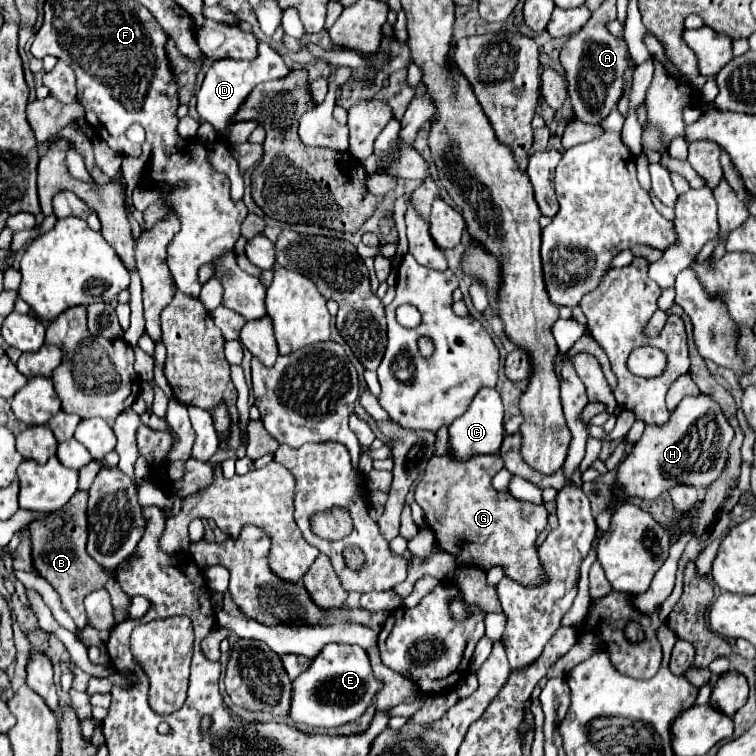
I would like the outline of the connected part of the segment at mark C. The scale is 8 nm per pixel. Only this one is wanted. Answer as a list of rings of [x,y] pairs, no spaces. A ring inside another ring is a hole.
[[[480,388],[478,394],[474,396],[470,408],[448,426],[452,456],[458,458],[458,460],[466,460],[472,454],[498,452],[498,448],[502,444],[502,438],[504,438],[502,416],[504,416],[504,410],[502,410],[500,394],[494,388]]]

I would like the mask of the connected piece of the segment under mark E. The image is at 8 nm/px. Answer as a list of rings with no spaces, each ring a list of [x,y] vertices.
[[[326,644],[310,668],[294,680],[294,702],[290,708],[290,718],[296,724],[314,728],[338,728],[360,718],[380,690],[382,682],[374,678],[368,654],[360,646]]]

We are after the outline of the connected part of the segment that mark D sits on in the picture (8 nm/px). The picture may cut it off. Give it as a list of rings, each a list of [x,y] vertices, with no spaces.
[[[260,42],[258,46],[258,58],[252,62],[246,60],[232,60],[232,58],[222,58],[216,60],[210,70],[204,76],[202,88],[198,92],[198,104],[196,110],[200,114],[200,118],[204,122],[210,122],[214,126],[214,132],[218,138],[226,140],[230,134],[230,126],[232,126],[232,118],[236,116],[236,112],[244,106],[248,94],[262,82],[266,80],[280,80],[290,72],[290,68],[284,64],[284,60],[280,58],[278,52],[274,52],[266,42]]]

